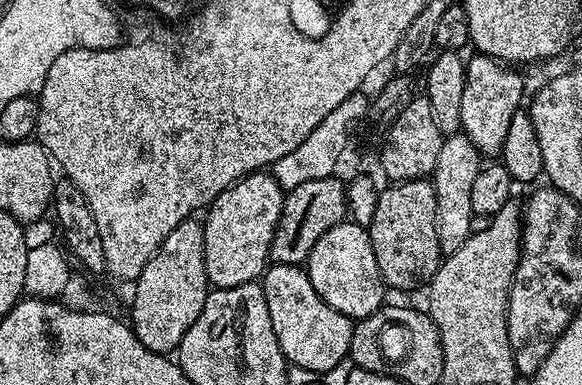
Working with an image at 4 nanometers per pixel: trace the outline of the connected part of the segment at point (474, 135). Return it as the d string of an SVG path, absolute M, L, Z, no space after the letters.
M482 54L472 55L472 60L466 61L467 81L465 94L461 94L461 132L473 142L480 157L495 158L500 155L505 146L505 134L509 131L509 122L513 122L513 114L520 111L523 100L523 80L518 76L514 67L508 66L491 56Z

